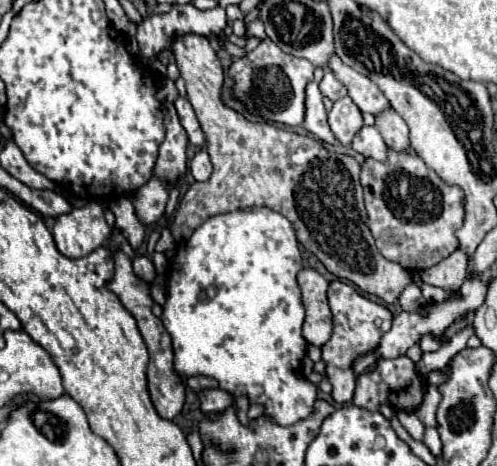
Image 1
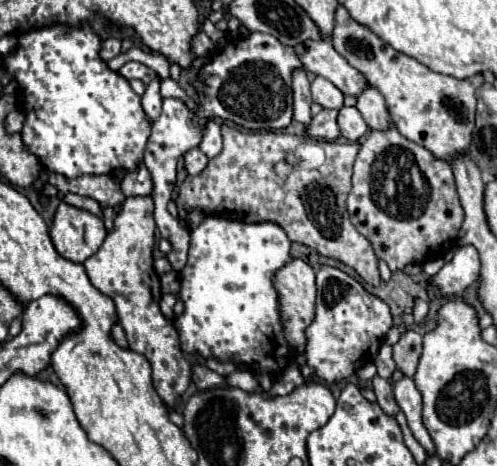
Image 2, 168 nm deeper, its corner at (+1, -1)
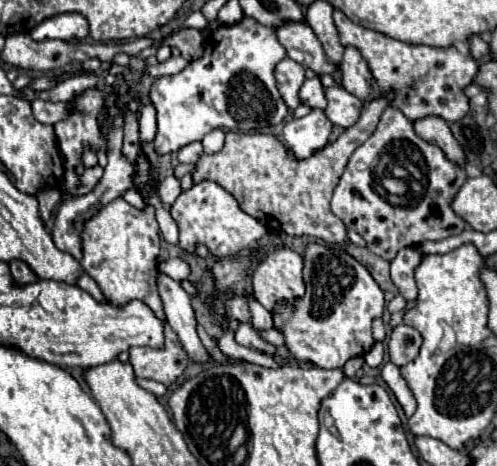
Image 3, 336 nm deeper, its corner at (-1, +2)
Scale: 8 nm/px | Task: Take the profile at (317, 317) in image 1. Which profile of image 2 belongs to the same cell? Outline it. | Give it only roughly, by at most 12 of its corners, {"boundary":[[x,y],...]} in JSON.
{"boundary":[[298,258],[276,270],[280,322],[292,348],[314,320],[314,270]]}

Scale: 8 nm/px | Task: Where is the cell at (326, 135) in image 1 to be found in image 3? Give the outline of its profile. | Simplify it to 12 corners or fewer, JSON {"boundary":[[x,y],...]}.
{"boundary":[[286,57],[276,65],[276,81],[286,105],[300,105],[304,67]]}

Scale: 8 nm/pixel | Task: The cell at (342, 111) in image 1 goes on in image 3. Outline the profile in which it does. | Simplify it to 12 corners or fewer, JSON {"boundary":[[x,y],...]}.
{"boundary":[[322,109],[284,125],[296,159],[328,143],[332,123]]}

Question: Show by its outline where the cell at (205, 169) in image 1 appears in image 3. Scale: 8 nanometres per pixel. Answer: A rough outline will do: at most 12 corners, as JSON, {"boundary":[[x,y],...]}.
{"boundary":[[202,143],[184,145],[178,151],[180,163],[194,165],[202,155]]}

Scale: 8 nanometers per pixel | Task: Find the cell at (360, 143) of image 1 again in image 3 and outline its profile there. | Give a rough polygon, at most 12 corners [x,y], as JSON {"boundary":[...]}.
{"boundary":[[338,85],[326,87],[326,117],[348,129],[364,103]]}

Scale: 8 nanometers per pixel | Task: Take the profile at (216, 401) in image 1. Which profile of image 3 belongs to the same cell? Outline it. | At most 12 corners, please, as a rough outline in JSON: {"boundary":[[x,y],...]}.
{"boundary":[[162,273],[166,321],[192,363],[210,361],[196,335],[190,295]]}

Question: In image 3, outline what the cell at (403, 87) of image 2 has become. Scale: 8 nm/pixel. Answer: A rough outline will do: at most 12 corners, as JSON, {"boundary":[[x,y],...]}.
{"boundary":[[334,23],[410,121],[464,119],[480,63]]}

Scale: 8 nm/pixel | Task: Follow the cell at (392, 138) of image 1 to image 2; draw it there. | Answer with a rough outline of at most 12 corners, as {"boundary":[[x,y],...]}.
{"boundary":[[368,84],[356,108],[372,130],[392,124],[380,92]]}

